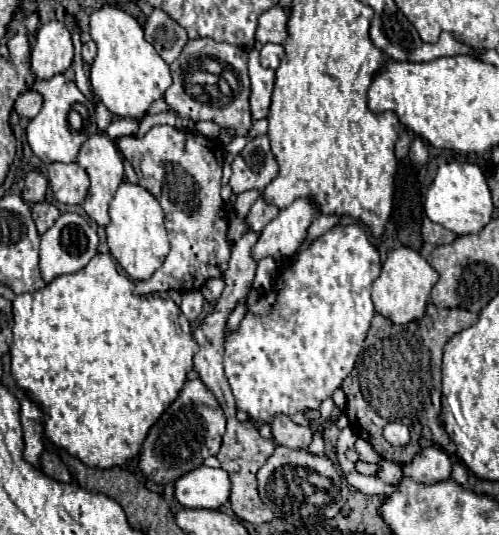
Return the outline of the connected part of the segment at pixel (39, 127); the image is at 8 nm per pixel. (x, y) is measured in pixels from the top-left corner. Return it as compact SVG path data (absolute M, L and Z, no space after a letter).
M54 75L52 79L36 81L34 89L44 97L40 113L28 123L26 137L36 157L44 163L72 163L78 155L80 145L88 139L88 135L98 133L96 117L94 117L94 103L88 101L74 81L66 79L64 75Z

